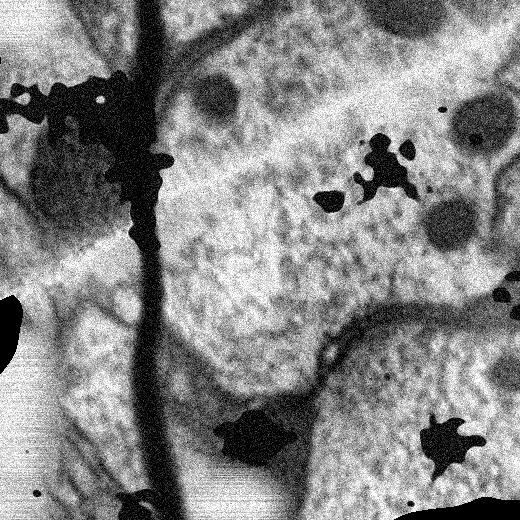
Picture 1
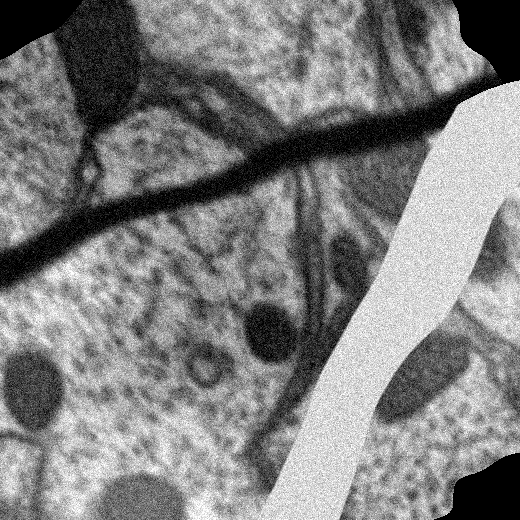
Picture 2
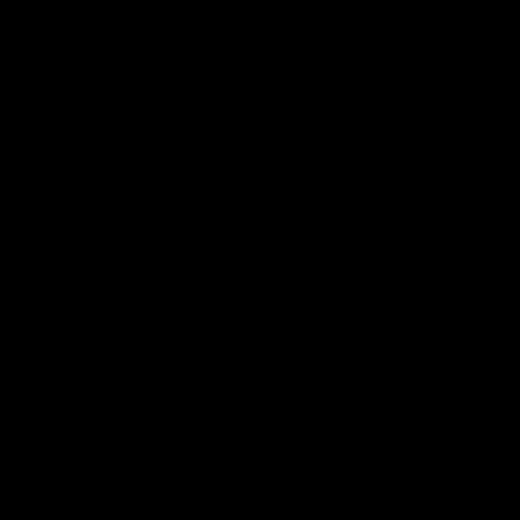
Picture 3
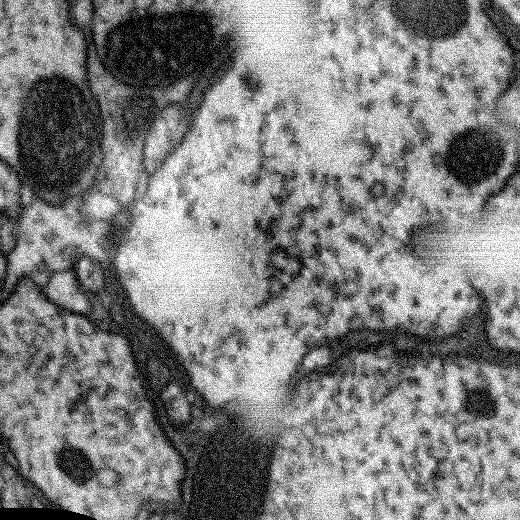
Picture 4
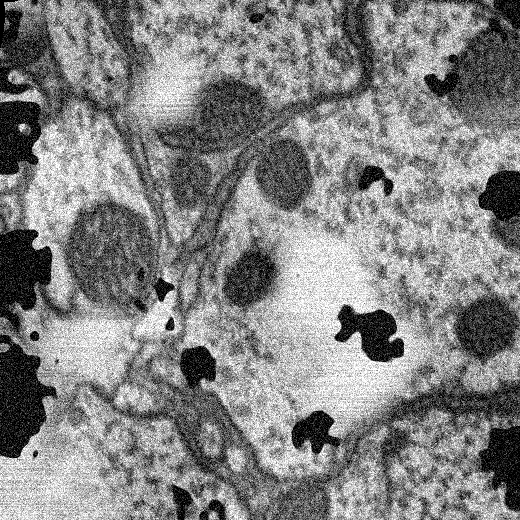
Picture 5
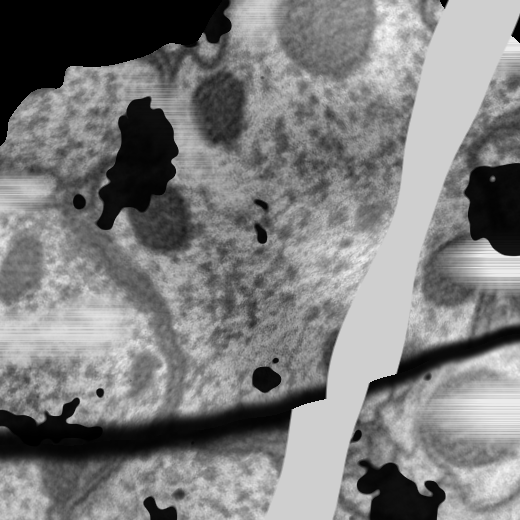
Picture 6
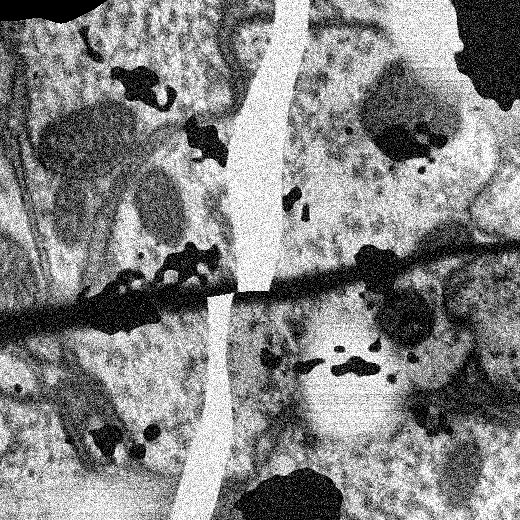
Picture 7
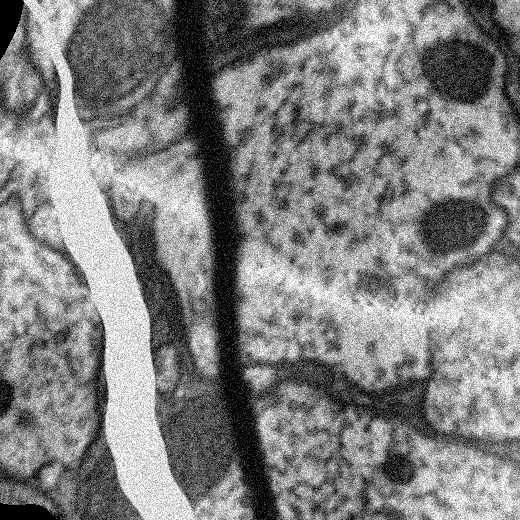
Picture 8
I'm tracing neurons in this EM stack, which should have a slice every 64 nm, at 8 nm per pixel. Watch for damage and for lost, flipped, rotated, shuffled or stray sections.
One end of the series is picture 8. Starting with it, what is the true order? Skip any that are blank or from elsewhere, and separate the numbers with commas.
8, 4, 1, 2, 7, 5, 6

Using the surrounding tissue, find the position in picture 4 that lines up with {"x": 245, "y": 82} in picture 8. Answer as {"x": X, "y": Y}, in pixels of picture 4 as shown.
{"x": 235, "y": 88}

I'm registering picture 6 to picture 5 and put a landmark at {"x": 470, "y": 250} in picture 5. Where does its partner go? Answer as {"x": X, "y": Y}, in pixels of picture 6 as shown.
{"x": 233, "y": 178}

